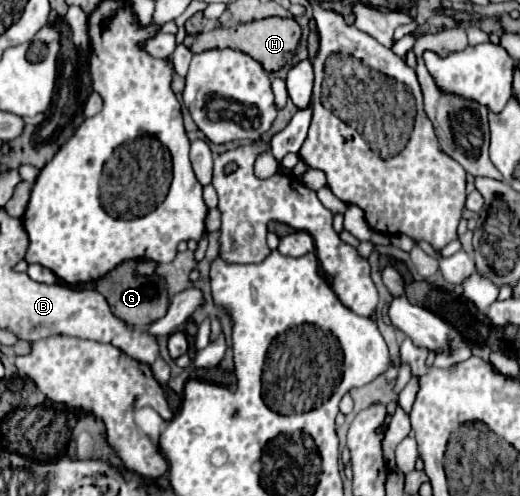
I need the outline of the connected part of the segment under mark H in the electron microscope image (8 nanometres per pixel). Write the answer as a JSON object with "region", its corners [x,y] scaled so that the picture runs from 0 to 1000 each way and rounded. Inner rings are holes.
{"region":[[[506,36],[506,40],[487,40],[475,48],[456,48],[444,56],[421,52],[410,60],[390,60],[383,69],[360,69],[352,89],[367,105],[394,105],[410,97],[452,97],[487,113],[494,125],[506,129],[513,145],[533,145],[567,117],[575,81],[579,81],[579,52],[563,36]]]}

